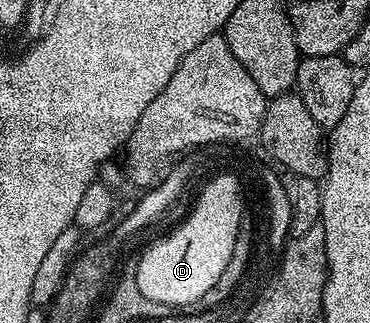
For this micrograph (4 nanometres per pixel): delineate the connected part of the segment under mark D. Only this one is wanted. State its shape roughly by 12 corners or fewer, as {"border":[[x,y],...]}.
{"border":[[201,185],[132,275],[167,306],[210,295],[240,243],[244,188]]}

